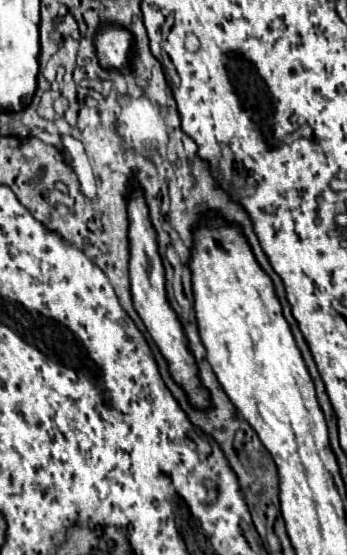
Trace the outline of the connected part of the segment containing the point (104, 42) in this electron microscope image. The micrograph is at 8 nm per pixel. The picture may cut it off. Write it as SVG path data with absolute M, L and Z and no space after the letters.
M115 25L103 27L95 39L97 55L103 67L115 67L121 71L129 71L129 45L131 45L131 33L125 29L119 29Z

